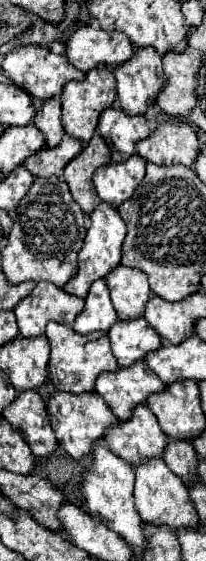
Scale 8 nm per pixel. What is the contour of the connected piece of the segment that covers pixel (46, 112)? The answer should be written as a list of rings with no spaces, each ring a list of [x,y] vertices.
[[[52,97],[50,101],[44,101],[34,117],[34,125],[44,133],[50,149],[58,147],[62,141],[62,135],[64,135],[64,127],[62,127],[60,117],[62,117],[60,97]]]

